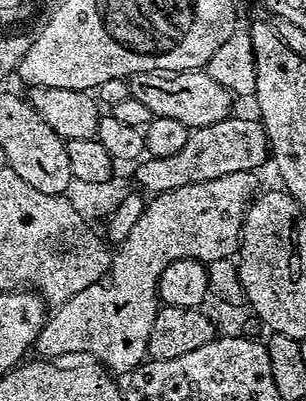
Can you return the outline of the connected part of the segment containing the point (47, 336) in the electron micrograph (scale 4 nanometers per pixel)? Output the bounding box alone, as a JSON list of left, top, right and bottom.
[33,171,256,373]

